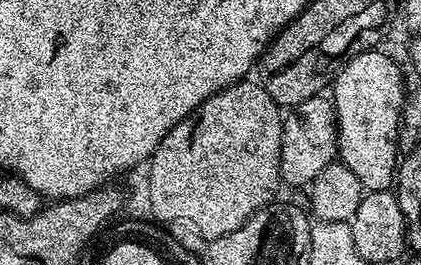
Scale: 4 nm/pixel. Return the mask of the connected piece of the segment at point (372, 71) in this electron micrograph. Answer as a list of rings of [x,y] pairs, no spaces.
[[[374,49],[367,53],[355,52],[339,68],[332,82],[332,100],[338,117],[338,157],[341,164],[346,165],[356,179],[360,179],[363,190],[381,193],[395,184],[400,164],[398,124],[402,114],[404,84],[400,65]]]

